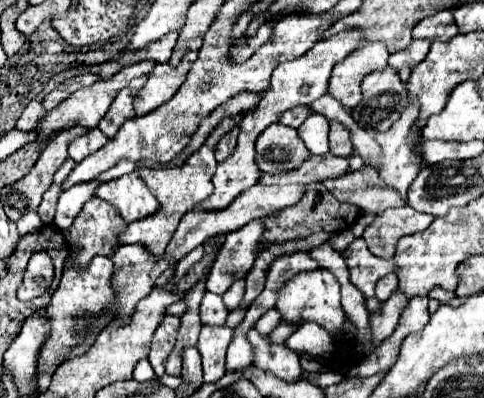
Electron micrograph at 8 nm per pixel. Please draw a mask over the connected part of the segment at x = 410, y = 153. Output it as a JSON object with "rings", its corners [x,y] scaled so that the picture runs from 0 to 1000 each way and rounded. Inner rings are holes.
{"rings":[[[860,246],[843,251],[835,281],[806,317],[806,327],[777,337],[777,357],[789,367],[789,402],[773,422],[785,432],[793,462],[818,472],[831,487],[831,497],[839,497],[843,467],[872,427],[855,362],[847,362],[843,352],[864,302],[864,281],[868,281],[868,256]]]}

